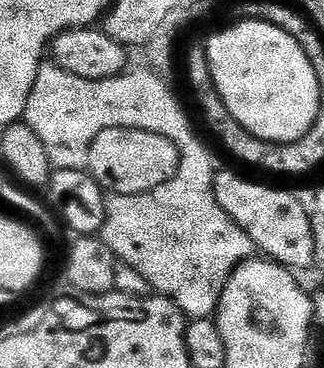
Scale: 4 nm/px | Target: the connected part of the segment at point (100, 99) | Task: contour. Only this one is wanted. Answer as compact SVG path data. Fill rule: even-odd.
M44 62L37 73L37 81L29 93L27 107L23 111L22 122L27 124L33 133L37 133L45 145L52 166L84 171L88 168L89 149L93 141L105 128L137 129L164 135L175 143L179 151L179 168L177 173L165 185L147 191L145 194L115 195L108 200L106 221L103 223L101 238L115 251L124 264L135 267L135 271L148 283L150 290L163 295L178 305L184 316L191 319L210 319L218 312L221 293L233 272L246 259L256 254L255 243L248 233L241 229L233 217L224 211L214 196L214 179L217 165L211 160L211 151L195 136L179 99L167 88L166 78L160 77L154 70L128 70L117 77L105 81L85 81L73 77L55 66L54 62Z

